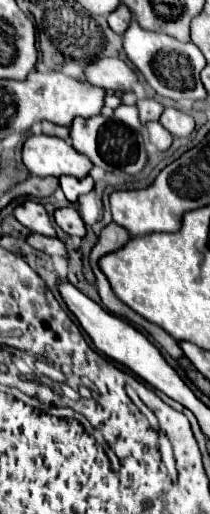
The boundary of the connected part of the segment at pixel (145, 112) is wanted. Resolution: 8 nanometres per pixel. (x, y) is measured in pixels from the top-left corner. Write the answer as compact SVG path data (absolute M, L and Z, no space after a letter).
M143 98L143 100L137 100L137 110L139 110L139 120L145 126L147 122L159 120L159 116L163 112L163 106L159 102L155 102L155 100Z

